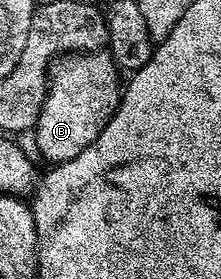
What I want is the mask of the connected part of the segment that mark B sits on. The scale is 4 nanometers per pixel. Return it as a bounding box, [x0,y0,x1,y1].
[36,51,122,163]

